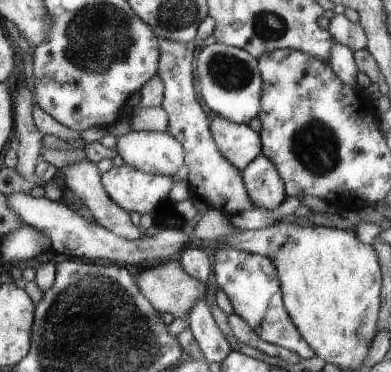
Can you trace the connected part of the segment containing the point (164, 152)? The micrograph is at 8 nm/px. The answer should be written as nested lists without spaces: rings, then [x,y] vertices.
[[[130,130],[117,137],[116,151],[124,164],[145,173],[174,175],[185,163],[185,148],[168,132]]]

